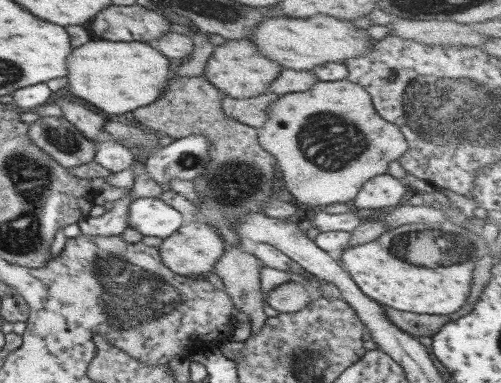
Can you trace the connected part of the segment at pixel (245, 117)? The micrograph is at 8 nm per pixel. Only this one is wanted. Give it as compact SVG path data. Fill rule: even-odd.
M268 91L251 98L235 99L224 96L221 99L221 109L233 120L258 129L267 119L267 103L275 101L277 97L277 94Z

